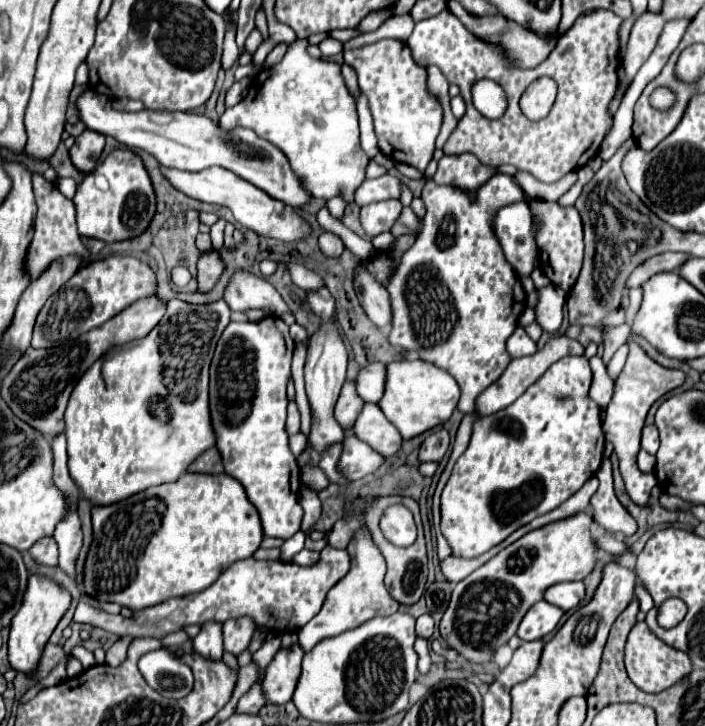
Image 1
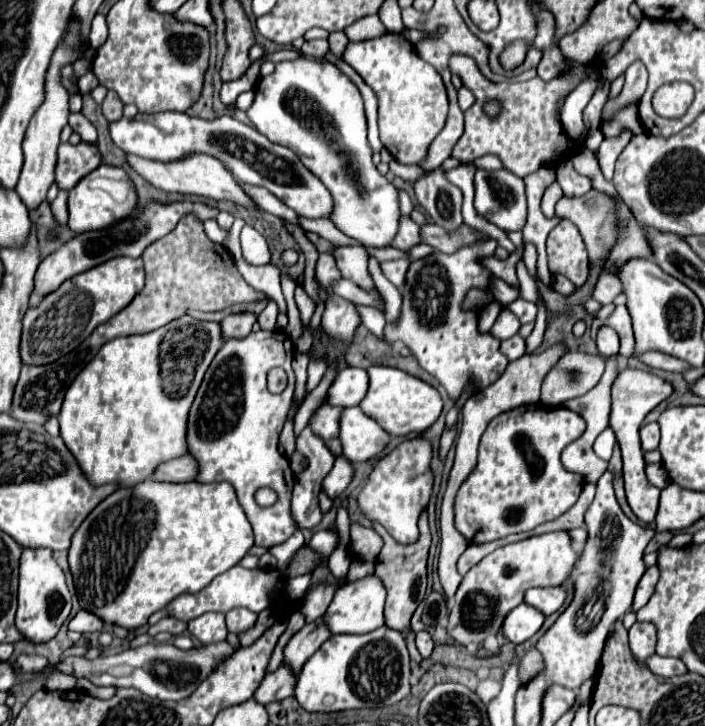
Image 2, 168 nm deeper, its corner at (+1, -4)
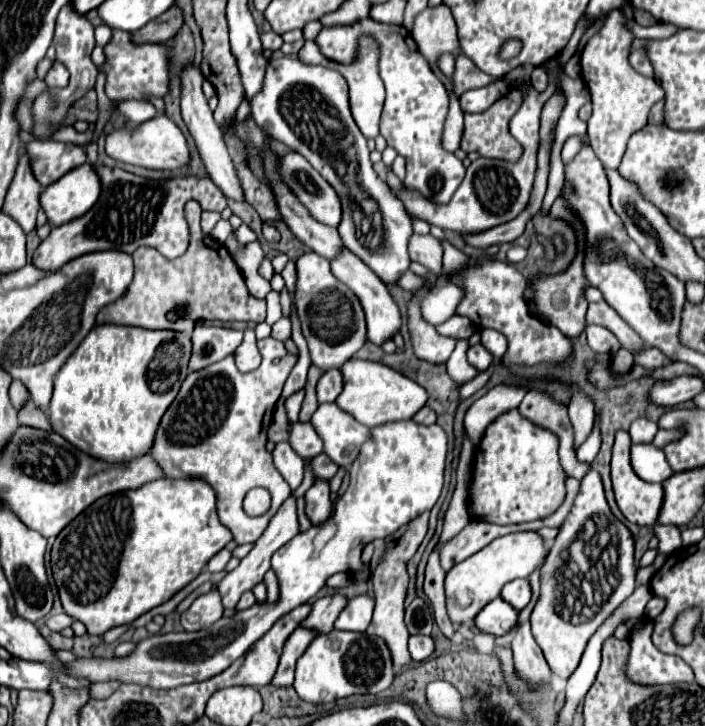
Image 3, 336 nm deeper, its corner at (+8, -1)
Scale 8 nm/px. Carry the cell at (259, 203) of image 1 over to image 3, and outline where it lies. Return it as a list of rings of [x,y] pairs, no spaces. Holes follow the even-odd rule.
[[[162,114],[154,116],[152,120],[136,128],[110,132],[106,136],[106,154],[114,160],[148,168],[148,170],[180,170],[182,166],[188,166],[190,162],[190,150],[188,150],[184,134],[168,116],[162,116]]]

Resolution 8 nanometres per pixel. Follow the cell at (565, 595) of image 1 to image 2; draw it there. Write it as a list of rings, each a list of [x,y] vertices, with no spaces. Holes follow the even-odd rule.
[[[563,587],[529,589],[525,595],[525,603],[539,609],[543,615],[551,615],[565,603],[565,589]]]

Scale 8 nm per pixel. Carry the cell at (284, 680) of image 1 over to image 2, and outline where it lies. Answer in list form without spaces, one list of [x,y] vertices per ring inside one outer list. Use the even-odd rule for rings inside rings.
[[[323,619],[305,623],[301,631],[297,631],[287,647],[285,647],[285,659],[283,663],[291,665],[295,673],[301,671],[303,663],[321,647],[321,643],[327,641],[327,637],[331,637],[331,631],[327,631],[327,625],[323,623]]]

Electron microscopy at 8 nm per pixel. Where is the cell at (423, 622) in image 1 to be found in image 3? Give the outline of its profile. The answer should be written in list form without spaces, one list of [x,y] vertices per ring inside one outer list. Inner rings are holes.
[[[416,634],[416,636],[410,636],[408,648],[410,648],[412,660],[422,662],[422,660],[426,660],[426,658],[434,652],[434,642],[432,642],[432,638],[430,638],[430,636]]]

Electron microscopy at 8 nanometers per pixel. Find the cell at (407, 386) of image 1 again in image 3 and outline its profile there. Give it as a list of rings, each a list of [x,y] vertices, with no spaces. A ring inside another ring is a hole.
[[[352,358],[340,370],[344,376],[344,390],[338,396],[336,404],[348,414],[352,414],[360,424],[366,424],[368,428],[376,428],[388,422],[410,420],[428,400],[428,392],[424,392],[420,384],[408,380],[404,374],[388,368],[386,364]]]

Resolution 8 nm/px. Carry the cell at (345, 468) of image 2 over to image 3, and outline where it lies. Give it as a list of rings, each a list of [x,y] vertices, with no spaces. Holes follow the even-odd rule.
[[[316,480],[312,488],[306,492],[306,512],[314,524],[328,520],[332,508],[330,500],[330,484],[326,480]]]

